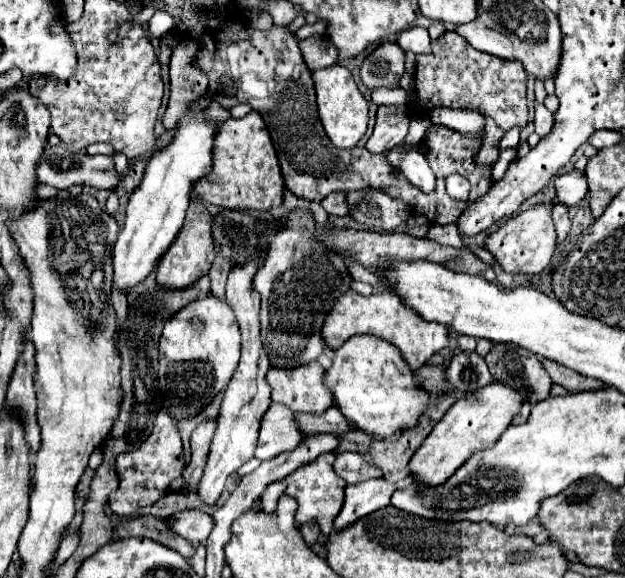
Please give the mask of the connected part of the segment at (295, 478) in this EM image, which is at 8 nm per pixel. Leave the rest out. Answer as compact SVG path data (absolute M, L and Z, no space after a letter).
M326 452L326 454L320 454L314 462L298 468L296 472L288 474L286 478L282 480L276 480L272 484L268 484L268 488L264 490L262 494L262 508L266 512L272 512L272 508L276 508L276 502L278 502L278 496L282 494L290 494L298 500L298 512L296 512L296 524L306 524L310 520L318 520L320 524L320 530L322 534L326 536L330 530L332 530L332 522L334 522L334 516L340 512L342 504L344 504L344 488L346 488L346 482L336 476L334 468L334 454L332 452Z

